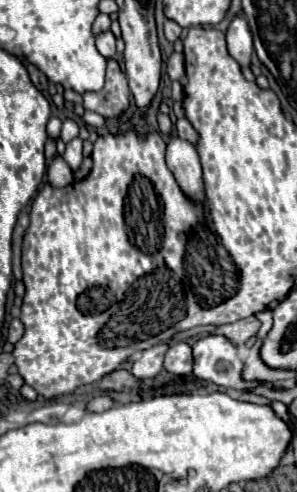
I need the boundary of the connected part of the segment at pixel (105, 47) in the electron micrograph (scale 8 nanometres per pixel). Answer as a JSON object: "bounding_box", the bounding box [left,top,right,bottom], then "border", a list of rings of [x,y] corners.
{"bounding_box":[96,30,116,58],"border":[[[110,30],[96,36],[96,48],[104,58],[112,58],[116,54],[116,38]]]}

